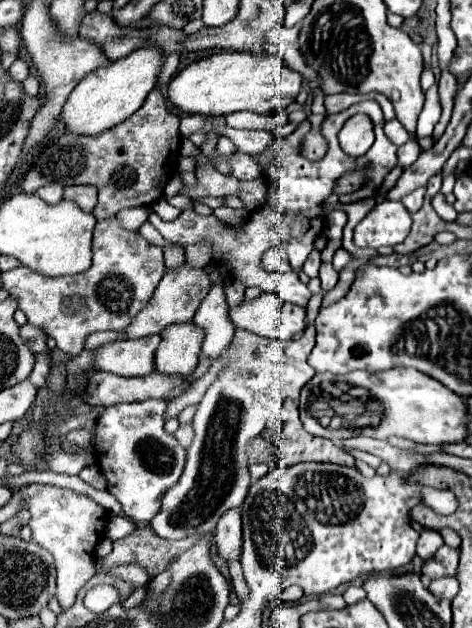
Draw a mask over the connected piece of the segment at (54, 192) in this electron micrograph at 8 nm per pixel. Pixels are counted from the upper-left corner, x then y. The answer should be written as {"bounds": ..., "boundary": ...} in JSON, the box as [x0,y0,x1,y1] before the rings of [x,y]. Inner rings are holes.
{"bounds":[36,184,64,204],"boundary":[[[48,184],[48,186],[42,186],[38,188],[36,192],[44,202],[48,204],[58,204],[62,200],[62,194],[64,194],[64,188],[58,186],[58,184]]]}

